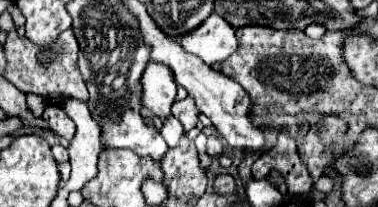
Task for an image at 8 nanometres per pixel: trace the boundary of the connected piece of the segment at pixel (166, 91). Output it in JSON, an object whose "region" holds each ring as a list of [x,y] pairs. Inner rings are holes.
{"region":[[[150,62],[142,74],[142,106],[154,116],[166,120],[176,98],[176,82],[172,70],[164,64]]]}

